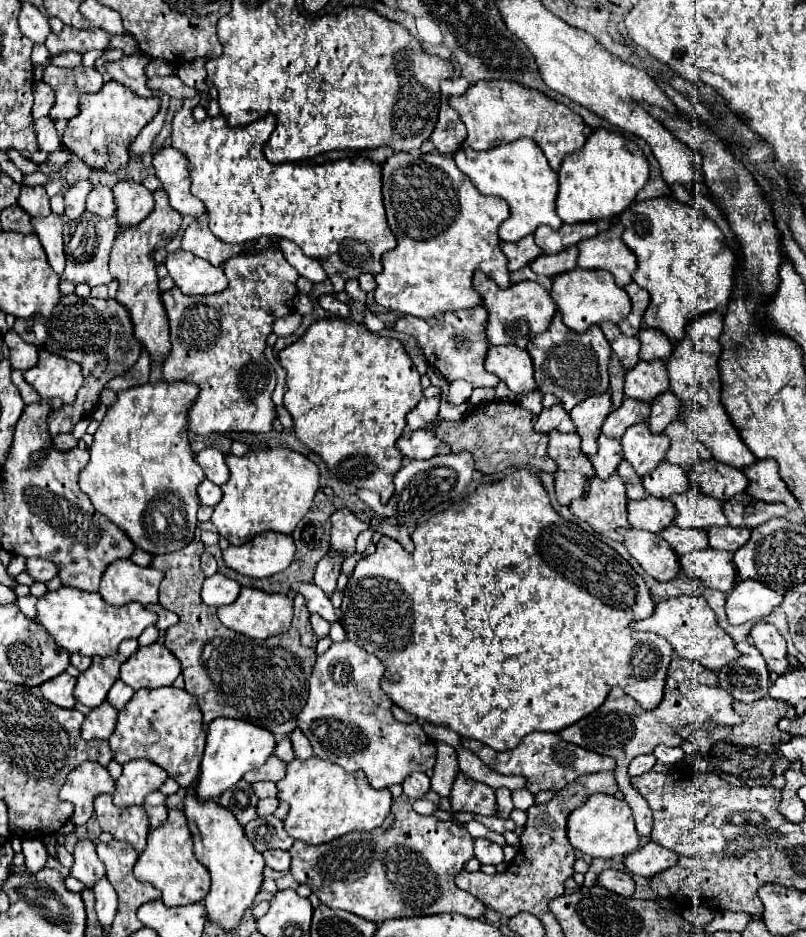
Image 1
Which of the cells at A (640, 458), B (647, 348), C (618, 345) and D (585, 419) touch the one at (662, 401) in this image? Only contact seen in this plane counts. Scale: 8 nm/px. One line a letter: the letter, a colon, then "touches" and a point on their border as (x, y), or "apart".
A: touches (652, 431)
B: apart
C: apart
D: apart

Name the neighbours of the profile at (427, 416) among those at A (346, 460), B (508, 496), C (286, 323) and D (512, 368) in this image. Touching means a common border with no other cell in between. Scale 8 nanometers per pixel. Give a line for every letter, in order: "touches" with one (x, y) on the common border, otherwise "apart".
A: touches (408, 413)
B: apart
C: apart
D: apart

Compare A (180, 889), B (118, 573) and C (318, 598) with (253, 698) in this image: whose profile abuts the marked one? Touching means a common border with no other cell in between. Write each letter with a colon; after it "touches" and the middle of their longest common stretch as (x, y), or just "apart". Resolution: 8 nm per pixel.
A: apart
B: touches (161, 581)
C: touches (304, 599)

